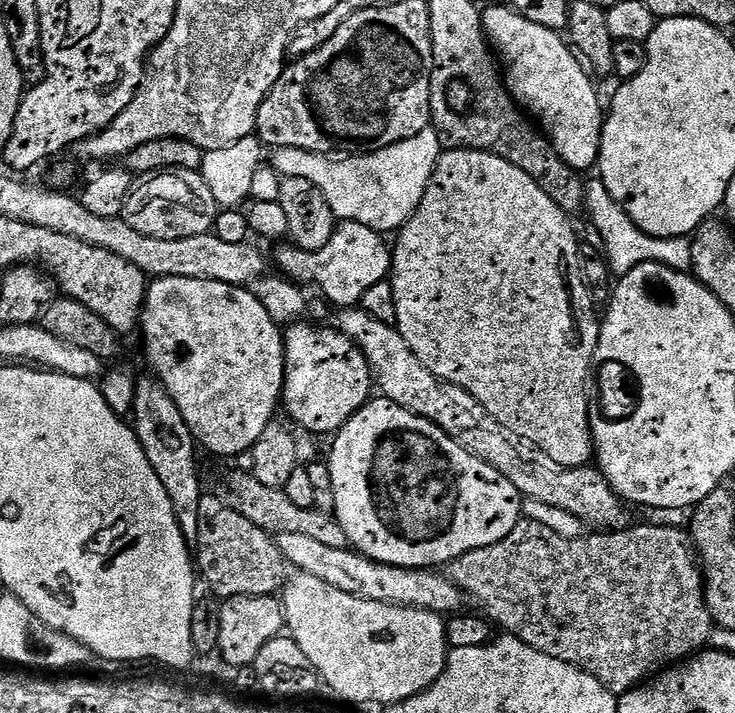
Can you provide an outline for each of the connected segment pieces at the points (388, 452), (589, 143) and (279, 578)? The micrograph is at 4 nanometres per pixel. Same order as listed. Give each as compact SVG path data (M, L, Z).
M369 400L340 427L333 440L332 457L327 457L326 463L330 478L334 478L336 521L346 530L349 545L374 562L436 570L470 550L502 542L522 519L522 497L510 478L470 454L434 422L394 402Z
M496 4L493 8L485 7L482 15L484 34L506 73L508 93L513 100L529 117L539 121L552 142L552 149L566 166L581 174L587 173L587 168L595 169L600 158L604 116L602 108L600 112L600 96L581 57L561 33L526 22L515 7Z
M212 494L200 499L198 506L198 538L194 545L194 564L199 575L220 595L276 596L290 576L290 565L285 560L277 541L250 518L242 518L238 510Z

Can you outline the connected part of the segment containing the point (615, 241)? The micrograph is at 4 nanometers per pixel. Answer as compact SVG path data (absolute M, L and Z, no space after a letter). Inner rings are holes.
M599 178L584 180L583 211L588 212L597 234L600 235L601 245L599 244L599 247L602 249L602 255L607 260L613 277L619 278L630 274L630 270L634 270L634 266L642 266L646 262L658 262L681 270L691 269L692 245L687 239L678 236L658 238L646 234L632 221L630 214L626 214L626 210L622 210L622 206L618 202L614 202L614 198L610 198L610 190L606 190L606 186Z

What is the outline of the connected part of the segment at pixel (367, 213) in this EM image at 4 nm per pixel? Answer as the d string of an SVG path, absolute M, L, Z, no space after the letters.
M430 126L412 138L375 152L348 154L346 158L310 152L298 147L273 149L270 166L282 178L301 178L312 182L324 194L336 219L364 224L381 233L402 228L421 204L426 186L433 176L444 142L435 127Z

